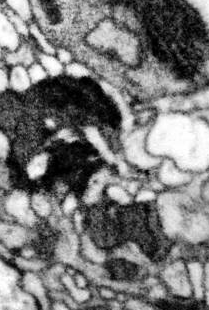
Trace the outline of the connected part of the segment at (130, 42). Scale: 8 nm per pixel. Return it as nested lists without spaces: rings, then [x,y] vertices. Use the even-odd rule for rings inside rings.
[[[103,19],[93,31],[85,35],[85,41],[127,67],[137,67],[141,63],[143,45],[139,41],[139,35],[127,27],[117,25],[113,19]]]

